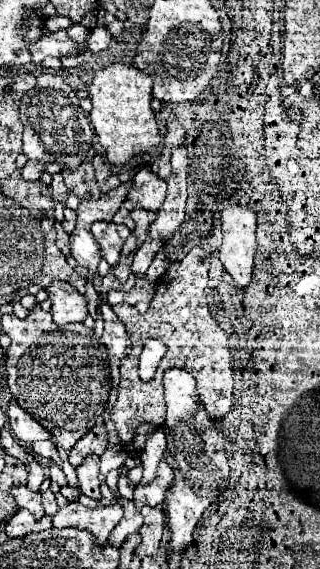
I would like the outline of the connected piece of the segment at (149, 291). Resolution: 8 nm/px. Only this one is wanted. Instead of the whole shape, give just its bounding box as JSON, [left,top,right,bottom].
[107,273,155,313]

